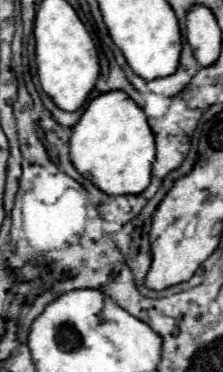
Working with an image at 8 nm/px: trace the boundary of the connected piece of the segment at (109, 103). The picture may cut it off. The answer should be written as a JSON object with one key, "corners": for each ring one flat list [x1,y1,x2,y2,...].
{"corners":[[108,91,94,97,80,121,72,127,70,135,70,159,76,171,86,177,92,185,108,195,138,195,150,183,150,169,154,163,154,135,148,127,144,111,124,93,124,91]]}

